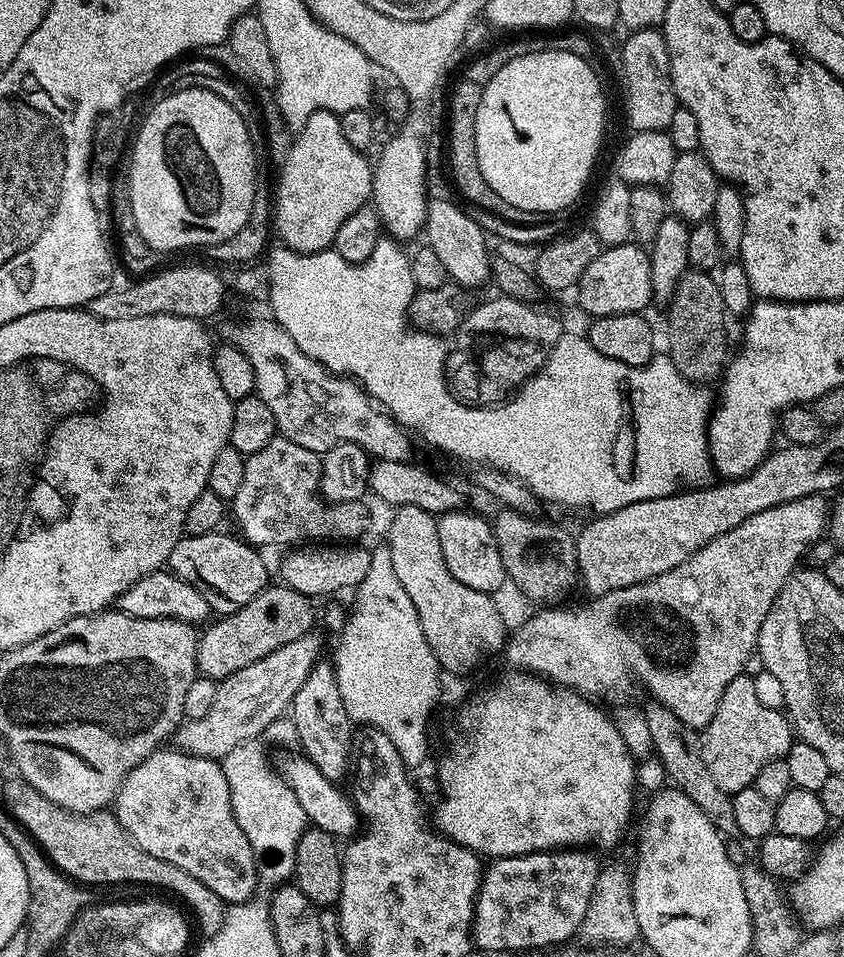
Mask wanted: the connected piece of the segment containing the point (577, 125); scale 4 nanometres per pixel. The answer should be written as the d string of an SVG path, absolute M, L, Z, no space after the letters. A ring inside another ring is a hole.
M553 48L539 52L527 52L502 66L494 78L484 85L482 90L482 102L478 102L478 122L474 126L474 138L478 146L478 166L482 166L482 174L486 182L490 182L491 188L501 198L506 198L510 206L518 206L518 210L535 212L537 214L556 214L563 208L568 208L580 196L580 191L588 184L588 175L592 172L592 165L595 164L595 156L600 152L600 143L604 140L604 88L596 77L594 69L588 65L589 61L578 54L559 52Z

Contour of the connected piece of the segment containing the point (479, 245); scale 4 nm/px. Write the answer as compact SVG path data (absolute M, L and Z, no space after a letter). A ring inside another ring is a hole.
M429 199L428 213L424 223L423 235L428 236L427 247L438 254L439 260L446 265L446 274L453 284L460 284L463 288L477 290L485 283L489 283L492 274L490 251L488 252L489 237L468 216L467 211L455 204L455 199L438 201Z

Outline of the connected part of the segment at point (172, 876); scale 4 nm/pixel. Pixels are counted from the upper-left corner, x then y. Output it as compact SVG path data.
M25 780L20 783L20 817L15 820L64 875L71 876L85 886L143 884L149 889L161 888L164 892L173 892L178 899L188 903L187 911L196 915L205 937L213 936L222 926L226 911L224 900L218 898L210 886L202 886L194 874L186 874L186 870L174 866L174 862L162 862L162 858L146 854L146 850L142 850L142 846L135 844L130 834L126 834L111 811L87 814L68 812L62 806L50 802L46 794L38 794L38 790L32 792L33 788Z

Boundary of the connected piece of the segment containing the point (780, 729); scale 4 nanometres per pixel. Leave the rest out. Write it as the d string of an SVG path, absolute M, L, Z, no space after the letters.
M742 674L726 686L714 718L700 732L702 762L710 770L714 782L729 794L753 787L758 778L758 770L771 760L779 760L788 755L794 742L794 729L785 713L779 707L771 708L760 697L754 681L748 674Z

